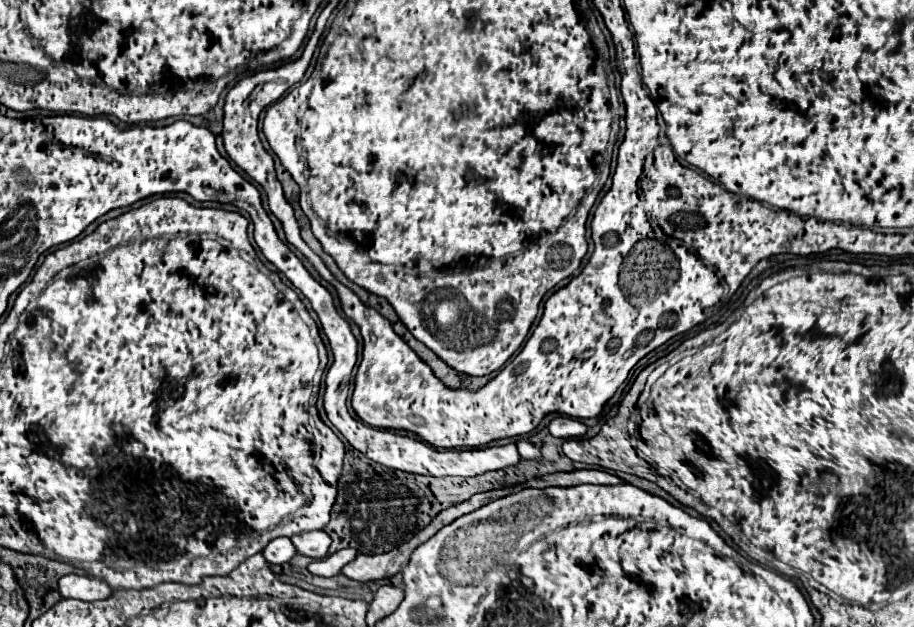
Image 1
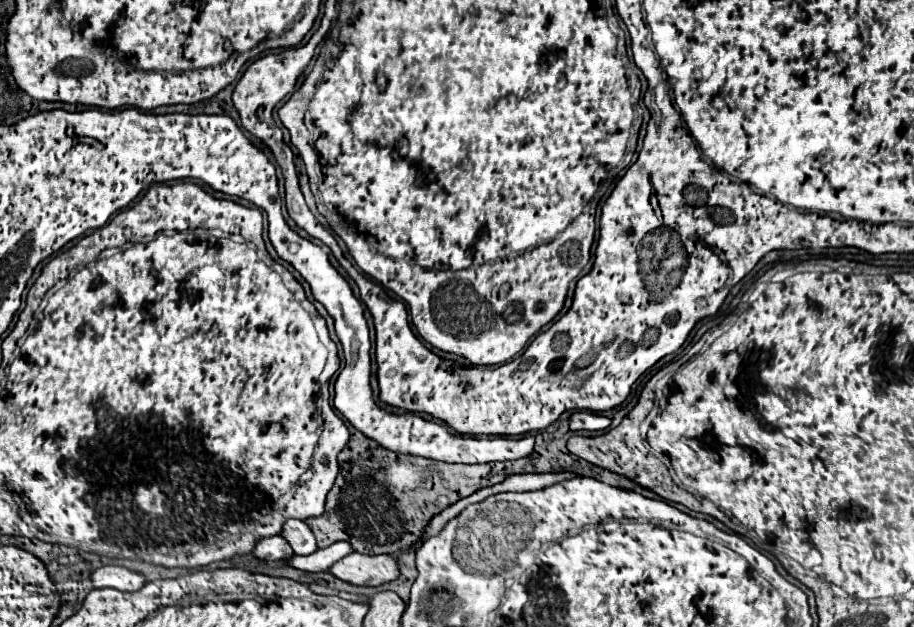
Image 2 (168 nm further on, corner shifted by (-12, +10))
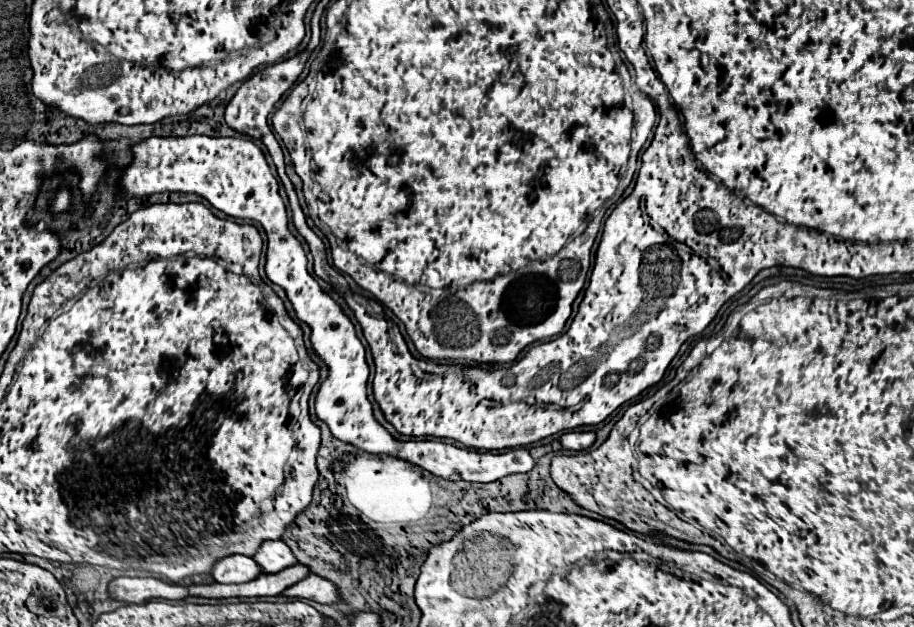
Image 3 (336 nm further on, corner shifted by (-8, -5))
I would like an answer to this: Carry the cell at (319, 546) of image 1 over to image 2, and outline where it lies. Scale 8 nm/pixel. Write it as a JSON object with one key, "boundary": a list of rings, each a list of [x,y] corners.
{"boundary":[[[286,520],[280,534],[290,542],[294,554],[312,554],[318,548],[314,532],[310,532],[310,526],[302,520]]]}

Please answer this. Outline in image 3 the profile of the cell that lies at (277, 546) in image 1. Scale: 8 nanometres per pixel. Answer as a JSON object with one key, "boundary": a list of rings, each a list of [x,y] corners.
{"boundary":[[[230,555],[214,563],[210,575],[216,583],[246,583],[260,575],[260,567],[252,557]]]}

